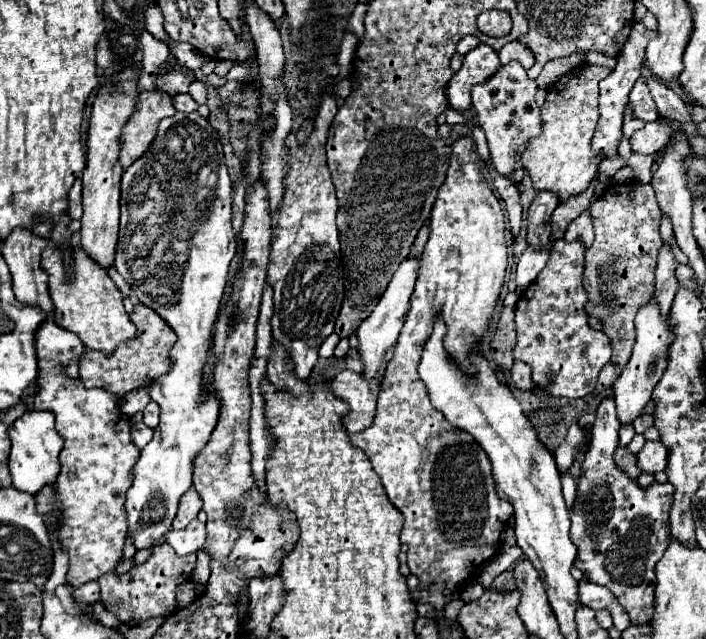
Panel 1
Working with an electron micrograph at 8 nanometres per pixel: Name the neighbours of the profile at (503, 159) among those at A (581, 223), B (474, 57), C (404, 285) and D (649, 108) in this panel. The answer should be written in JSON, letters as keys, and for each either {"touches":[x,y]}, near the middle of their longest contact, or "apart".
{"A":"apart","B":{"touches":[481,83]},"C":"apart","D":"apart"}

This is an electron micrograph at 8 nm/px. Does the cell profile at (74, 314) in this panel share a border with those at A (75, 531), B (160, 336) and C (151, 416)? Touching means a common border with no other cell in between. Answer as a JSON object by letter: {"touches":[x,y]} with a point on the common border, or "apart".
{"A":{"touches":[69,331]},"B":{"touches":[118,344]},"C":"apart"}

